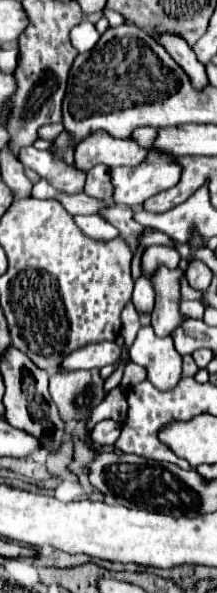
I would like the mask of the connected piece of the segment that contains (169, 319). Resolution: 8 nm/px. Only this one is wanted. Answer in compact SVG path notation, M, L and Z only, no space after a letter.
M160 265L152 275L148 275L148 281L156 291L152 327L160 337L172 335L172 331L186 321L186 317L180 311L182 277L184 277L184 271L180 267L168 269L166 265Z

